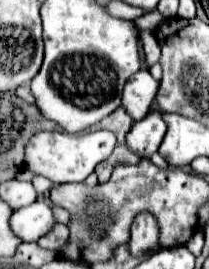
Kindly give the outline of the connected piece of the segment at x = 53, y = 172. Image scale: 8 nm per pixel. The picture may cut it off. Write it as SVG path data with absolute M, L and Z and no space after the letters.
M42 131L42 133L36 133L26 143L24 169L32 171L34 175L48 177L54 185L78 183L78 181L84 181L100 161L110 157L114 145L116 145L116 137L112 137L112 133L108 133L108 131L90 131L86 135Z

